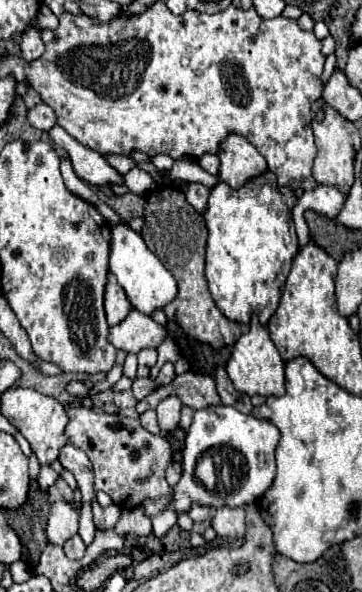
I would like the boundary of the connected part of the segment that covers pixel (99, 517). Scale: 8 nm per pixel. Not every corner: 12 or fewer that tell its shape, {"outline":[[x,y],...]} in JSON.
{"outline":[[96,501],[94,523],[112,529],[120,517],[118,505],[100,507]]}

